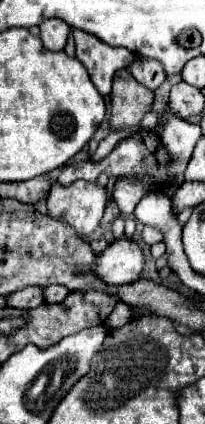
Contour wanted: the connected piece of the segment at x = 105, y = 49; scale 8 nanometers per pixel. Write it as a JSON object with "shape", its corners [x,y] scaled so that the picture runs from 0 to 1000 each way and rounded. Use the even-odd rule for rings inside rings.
{"shape":[[[361,73],[371,97],[371,139],[420,158],[439,191],[459,205],[527,224],[546,210],[546,182],[576,163],[624,158],[654,144],[654,130],[624,125],[624,116],[537,111],[478,87],[449,87],[410,73]]]}

